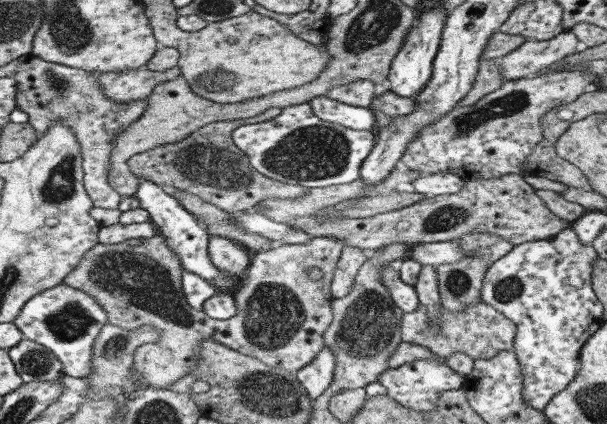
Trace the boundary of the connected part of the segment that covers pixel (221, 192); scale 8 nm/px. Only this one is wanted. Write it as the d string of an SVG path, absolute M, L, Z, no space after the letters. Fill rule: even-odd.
M240 118L229 121L214 121L205 124L182 140L161 144L131 156L127 160L129 172L138 178L143 178L144 180L154 183L154 185L166 189L175 188L185 193L198 195L202 200L233 214L246 211L268 198L302 198L306 194L306 191L309 190L308 188L283 184L260 174L260 172L253 169L246 154L233 143L232 133L245 123L246 121Z

